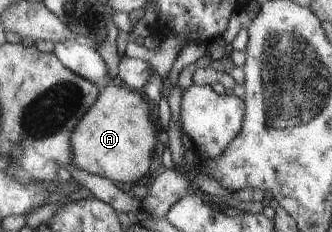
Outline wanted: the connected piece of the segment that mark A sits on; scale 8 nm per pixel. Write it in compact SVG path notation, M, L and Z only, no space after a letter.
M109 83L99 93L95 105L88 109L75 131L72 132L71 146L75 155L73 164L77 169L84 170L88 174L111 179L117 185L126 188L135 185L140 177L146 175L150 165L153 165L152 153L154 153L154 145L156 145L156 129L150 123L148 109L150 107L148 107L146 99L142 95L138 95L138 91Z

